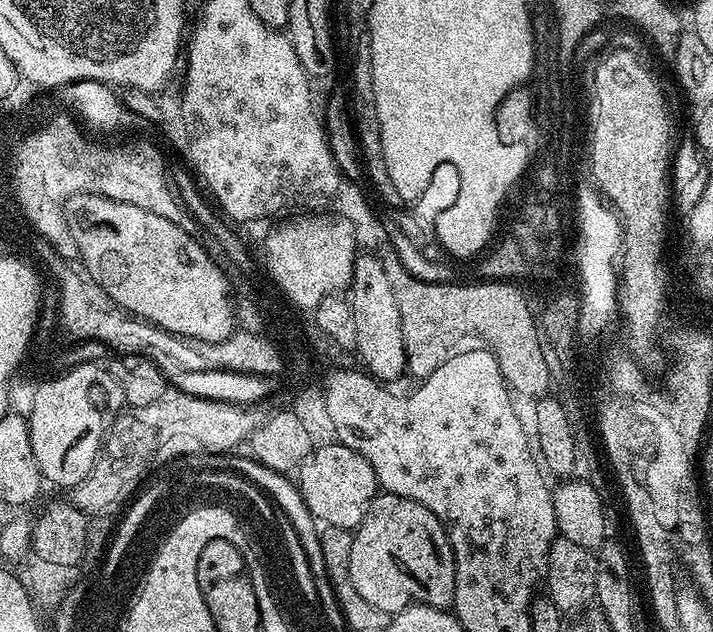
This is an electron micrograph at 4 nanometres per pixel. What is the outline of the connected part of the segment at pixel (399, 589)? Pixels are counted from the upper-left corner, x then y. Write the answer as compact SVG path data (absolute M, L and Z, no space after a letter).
M381 491L370 502L364 521L354 530L350 546L350 578L358 594L362 594L362 598L366 598L366 602L379 612L395 614L413 604L447 609L456 589L456 559L443 524L437 516L430 514L430 510L426 510L426 506L410 498Z

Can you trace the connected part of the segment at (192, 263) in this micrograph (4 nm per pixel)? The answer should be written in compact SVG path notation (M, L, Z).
M83 194L71 196L68 200L66 205L66 225L67 224L68 232L72 235L69 236L71 243L76 244L80 251L79 263L82 265L83 271L91 276L94 283L102 286L102 290L106 290L106 294L110 294L110 298L114 298L114 302L118 302L118 306L122 306L125 312L139 319L146 320L148 323L172 333L173 336L187 338L192 342L204 341L206 343L216 343L231 337L234 329L237 327L238 319L237 309L235 307L232 308L232 296L228 293L230 280L207 256L207 252L203 249L203 246L194 238L190 238L190 234L186 230L178 230L178 226L174 226L174 222L166 222L166 218L158 217L148 210L142 210L139 206L114 201L110 199L110 197L85 196Z

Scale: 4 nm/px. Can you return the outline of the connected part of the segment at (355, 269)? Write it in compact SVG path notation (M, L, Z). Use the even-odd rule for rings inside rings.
M371 254L352 265L350 299L354 310L354 323L358 329L355 351L360 352L360 360L369 376L381 382L392 382L405 375L408 359L402 342L402 314L392 300L392 292L381 269L383 261L376 263L376 255ZM352 292L352 293L351 293Z

